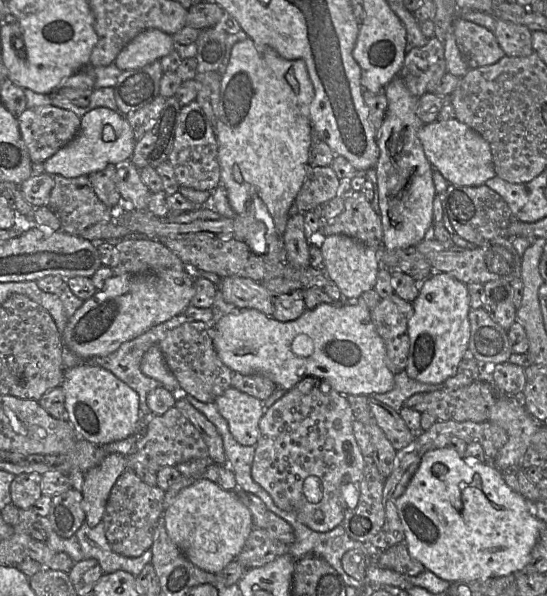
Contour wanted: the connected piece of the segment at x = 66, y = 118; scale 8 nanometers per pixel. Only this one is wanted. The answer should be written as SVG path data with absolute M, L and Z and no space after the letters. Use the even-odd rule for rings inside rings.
M47 105L26 108L17 116L32 162L42 165L78 134L81 118L71 110Z

